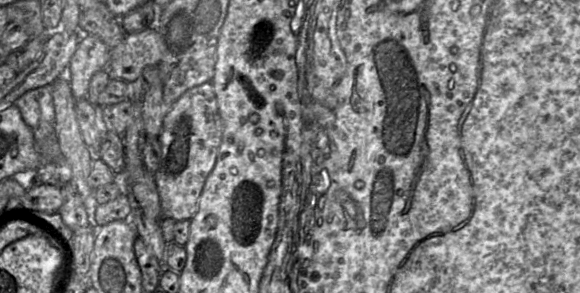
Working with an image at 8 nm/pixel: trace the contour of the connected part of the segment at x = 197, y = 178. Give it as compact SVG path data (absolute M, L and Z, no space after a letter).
M211 82L187 90L166 114L158 137L160 165L153 175L163 217L182 221L191 220L195 215L206 181L216 163L222 134L223 122Z

